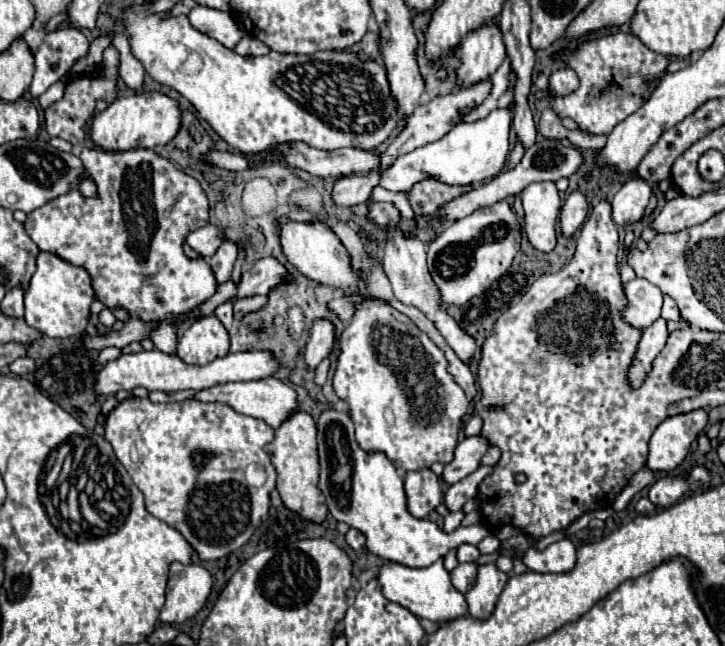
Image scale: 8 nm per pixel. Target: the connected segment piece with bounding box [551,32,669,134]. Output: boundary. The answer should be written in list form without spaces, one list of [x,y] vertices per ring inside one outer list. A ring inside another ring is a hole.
[[[613,34],[597,40],[581,42],[575,52],[563,52],[561,58],[571,66],[579,78],[581,86],[569,96],[555,98],[551,108],[559,116],[573,118],[581,130],[591,134],[609,134],[619,122],[633,114],[651,94],[651,80],[663,78],[667,68],[667,58],[649,50],[633,34]]]

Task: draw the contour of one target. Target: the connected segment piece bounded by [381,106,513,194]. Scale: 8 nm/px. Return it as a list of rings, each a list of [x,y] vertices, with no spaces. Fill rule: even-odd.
[[[513,106],[493,110],[487,118],[473,124],[457,124],[447,136],[437,142],[431,142],[423,148],[417,148],[405,156],[399,156],[397,162],[383,172],[381,186],[391,192],[405,192],[421,182],[421,178],[435,178],[449,186],[469,186],[481,184],[487,178],[495,178],[509,158],[509,130],[513,120]]]

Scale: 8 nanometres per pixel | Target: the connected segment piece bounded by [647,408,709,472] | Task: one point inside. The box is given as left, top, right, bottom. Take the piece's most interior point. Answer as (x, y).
(670, 444)

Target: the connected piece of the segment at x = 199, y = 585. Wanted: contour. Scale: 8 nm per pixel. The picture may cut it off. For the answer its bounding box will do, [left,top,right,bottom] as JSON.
[159,562,211,624]

